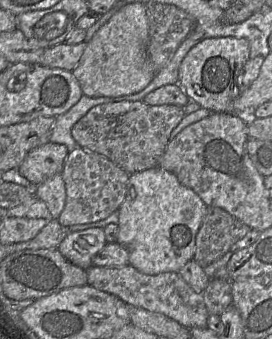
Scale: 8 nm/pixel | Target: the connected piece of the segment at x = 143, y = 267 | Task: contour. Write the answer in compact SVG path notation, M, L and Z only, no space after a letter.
M160 166L130 174L125 200L117 210L117 243L129 253L129 265L141 273L157 275L175 272L193 259L195 239L208 206L192 189L184 186L171 172Z

